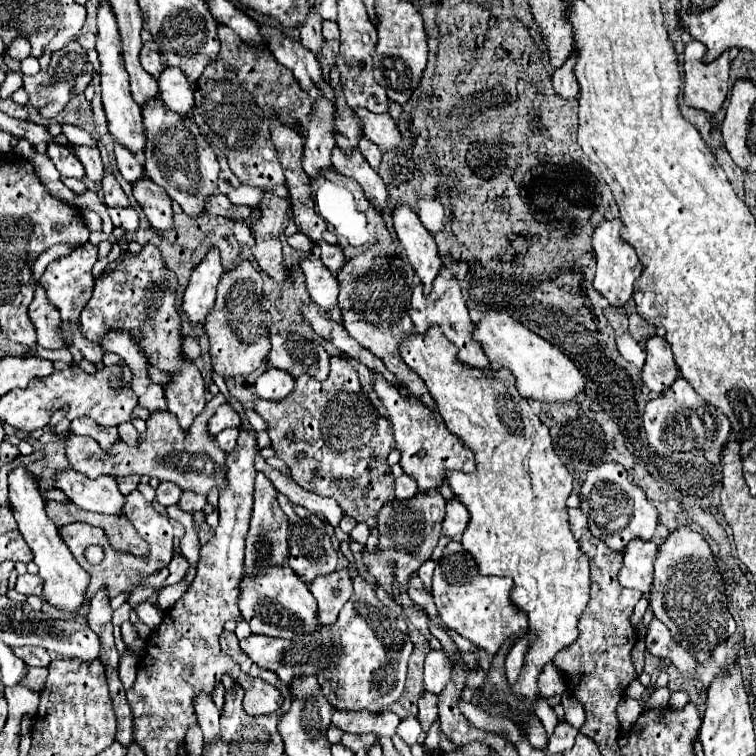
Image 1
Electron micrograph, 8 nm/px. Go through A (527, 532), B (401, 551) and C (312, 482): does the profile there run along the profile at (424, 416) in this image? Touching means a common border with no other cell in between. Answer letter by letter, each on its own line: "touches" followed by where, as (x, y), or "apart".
A: touches (464, 447)
B: touches (427, 491)
C: touches (392, 431)

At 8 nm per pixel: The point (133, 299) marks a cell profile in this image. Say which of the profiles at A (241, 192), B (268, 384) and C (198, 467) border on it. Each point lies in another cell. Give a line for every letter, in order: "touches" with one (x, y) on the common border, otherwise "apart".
A: apart
B: apart
C: touches (193, 419)

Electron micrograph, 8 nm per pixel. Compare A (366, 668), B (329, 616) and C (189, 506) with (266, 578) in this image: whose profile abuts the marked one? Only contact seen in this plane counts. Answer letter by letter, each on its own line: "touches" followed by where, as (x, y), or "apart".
A: touches (285, 637)
B: touches (316, 604)
C: apart

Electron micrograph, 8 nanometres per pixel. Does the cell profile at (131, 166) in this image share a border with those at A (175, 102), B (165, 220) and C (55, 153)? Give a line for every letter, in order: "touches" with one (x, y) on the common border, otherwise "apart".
A: apart
B: touches (138, 180)
C: apart

